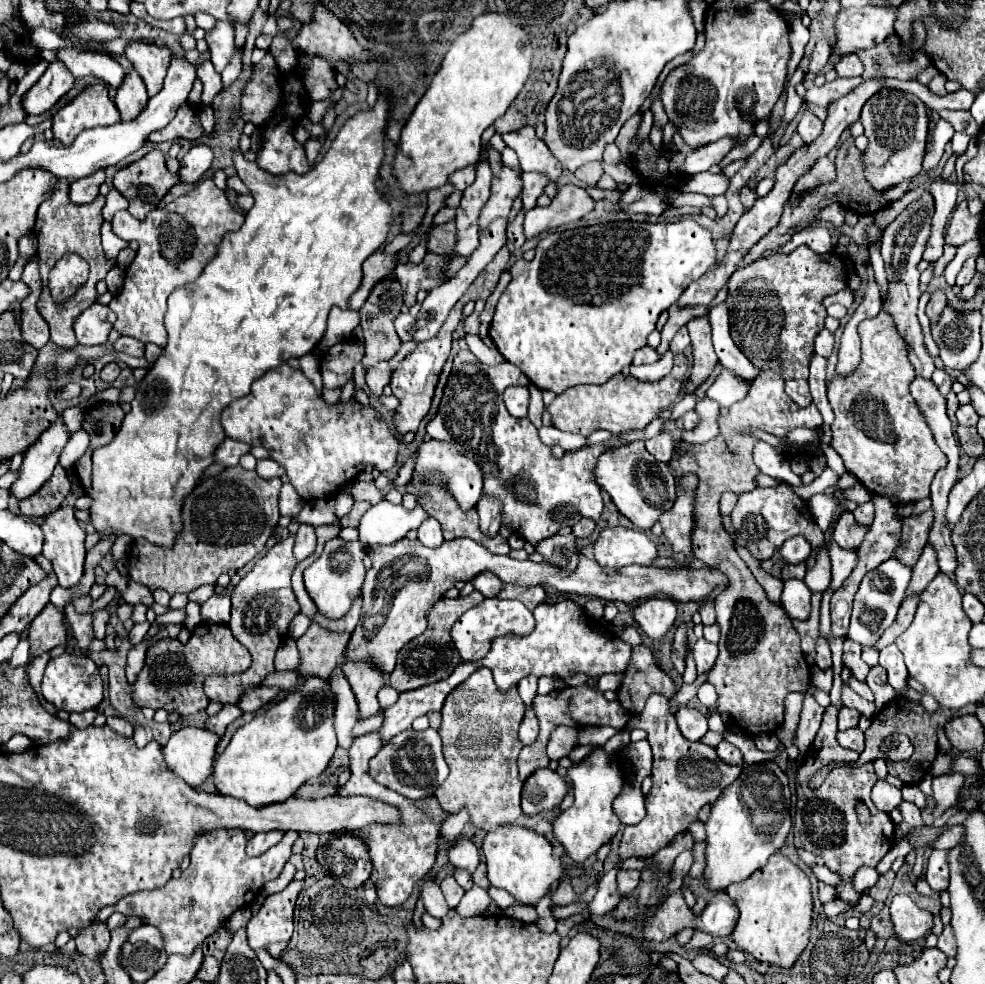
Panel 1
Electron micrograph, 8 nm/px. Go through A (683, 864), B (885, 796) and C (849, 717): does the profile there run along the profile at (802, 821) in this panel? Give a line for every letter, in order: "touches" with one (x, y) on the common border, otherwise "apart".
A: apart
B: touches (873, 802)
C: touches (837, 718)

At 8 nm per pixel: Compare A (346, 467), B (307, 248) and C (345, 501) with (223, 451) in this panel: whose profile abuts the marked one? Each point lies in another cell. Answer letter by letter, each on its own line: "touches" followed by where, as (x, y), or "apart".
A: touches (238, 441)
B: touches (215, 449)
C: apart

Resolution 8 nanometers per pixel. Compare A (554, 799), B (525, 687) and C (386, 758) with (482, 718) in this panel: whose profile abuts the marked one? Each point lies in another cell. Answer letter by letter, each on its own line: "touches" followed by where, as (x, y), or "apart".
A: touches (520, 797)
B: touches (520, 697)
C: touches (444, 760)

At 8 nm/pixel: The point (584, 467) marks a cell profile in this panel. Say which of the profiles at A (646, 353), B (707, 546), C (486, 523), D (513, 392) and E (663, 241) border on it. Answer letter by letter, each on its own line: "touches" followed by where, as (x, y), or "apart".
A: apart
B: apart
C: touches (500, 506)
D: touches (505, 404)
E: touches (519, 369)

